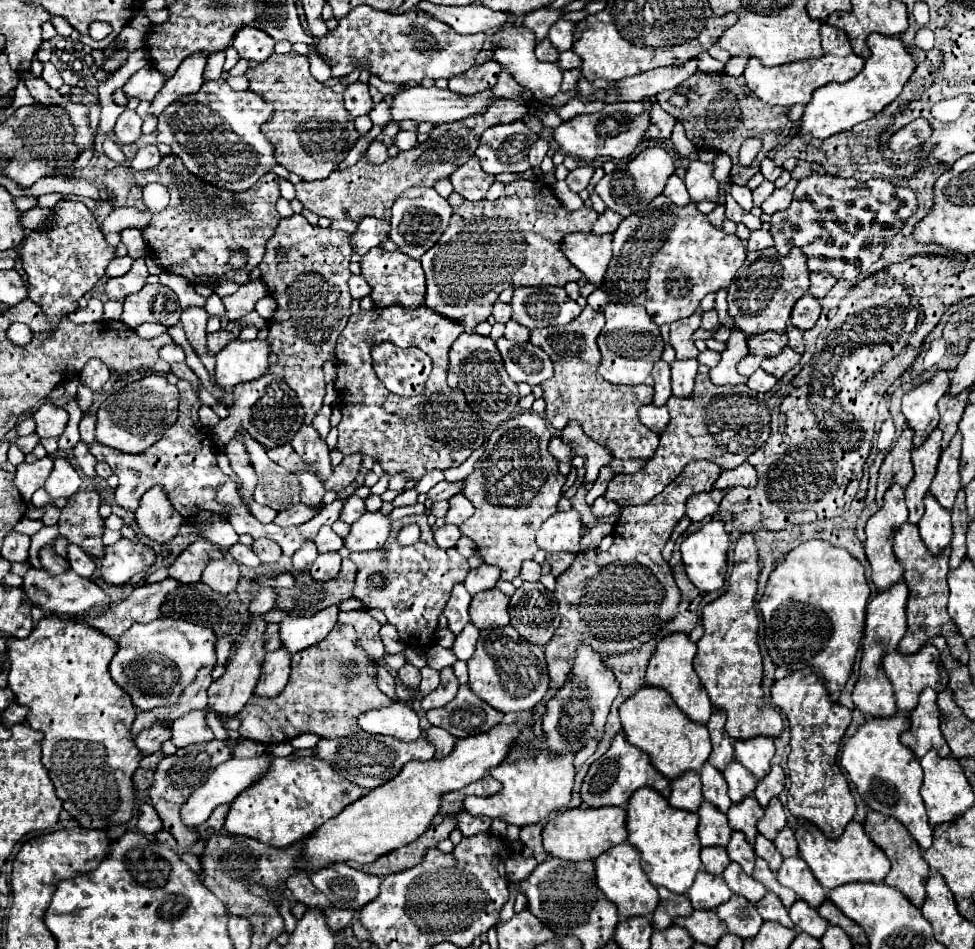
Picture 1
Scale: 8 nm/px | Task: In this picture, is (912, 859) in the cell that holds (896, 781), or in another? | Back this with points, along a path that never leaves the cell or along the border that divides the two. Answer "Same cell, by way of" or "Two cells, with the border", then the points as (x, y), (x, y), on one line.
Two cells, with the border (866, 810), (873, 810), (896, 818), (898, 822), (901, 822), (906, 827), (910, 836), (916, 840), (920, 845), (921, 851), (923, 851)

